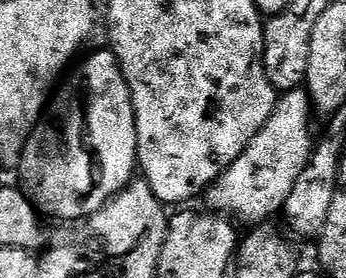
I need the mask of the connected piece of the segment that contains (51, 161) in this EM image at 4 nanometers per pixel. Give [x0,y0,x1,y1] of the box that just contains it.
[17,47,137,222]

